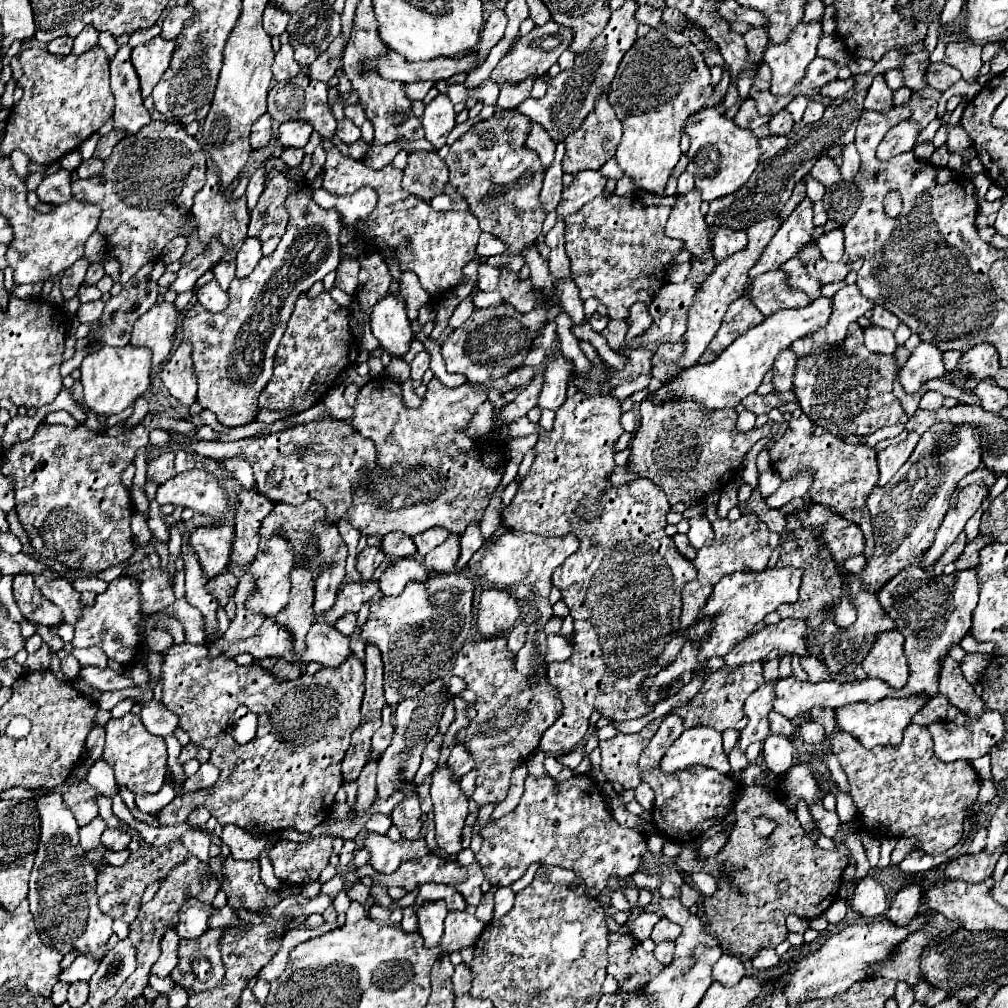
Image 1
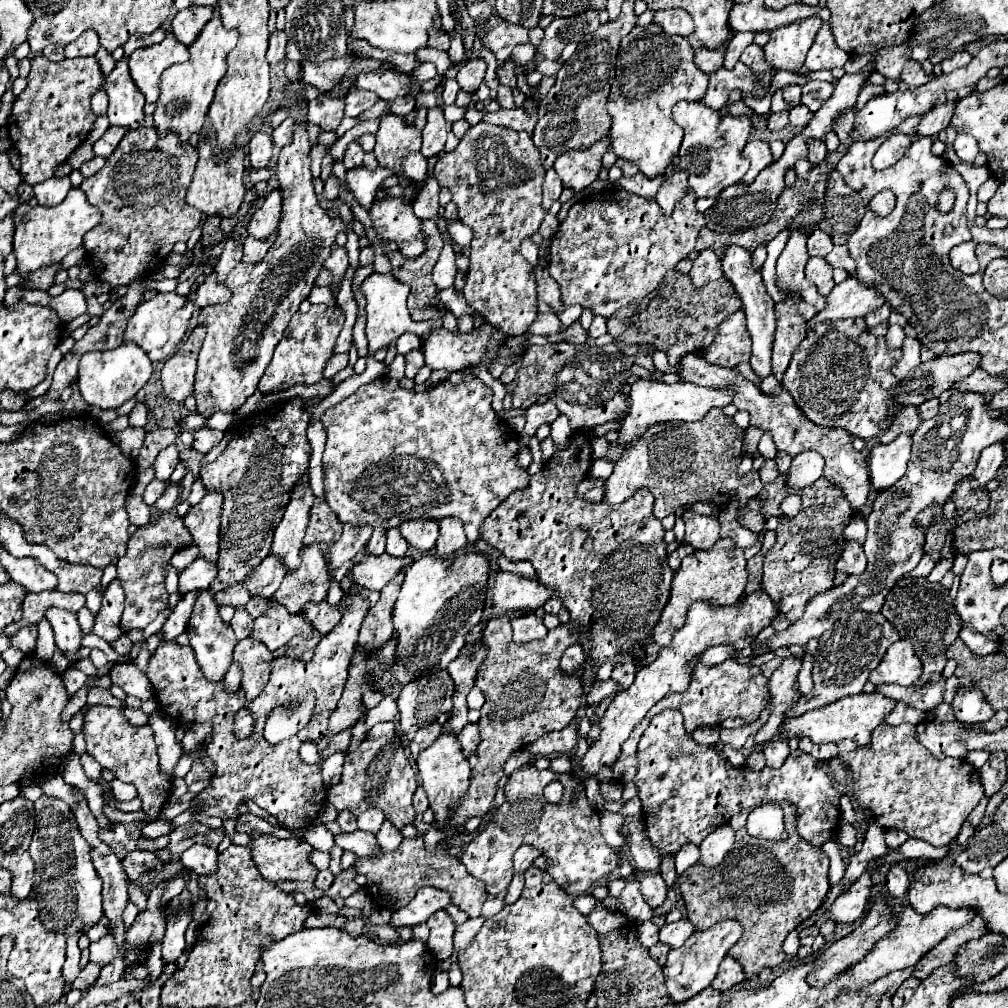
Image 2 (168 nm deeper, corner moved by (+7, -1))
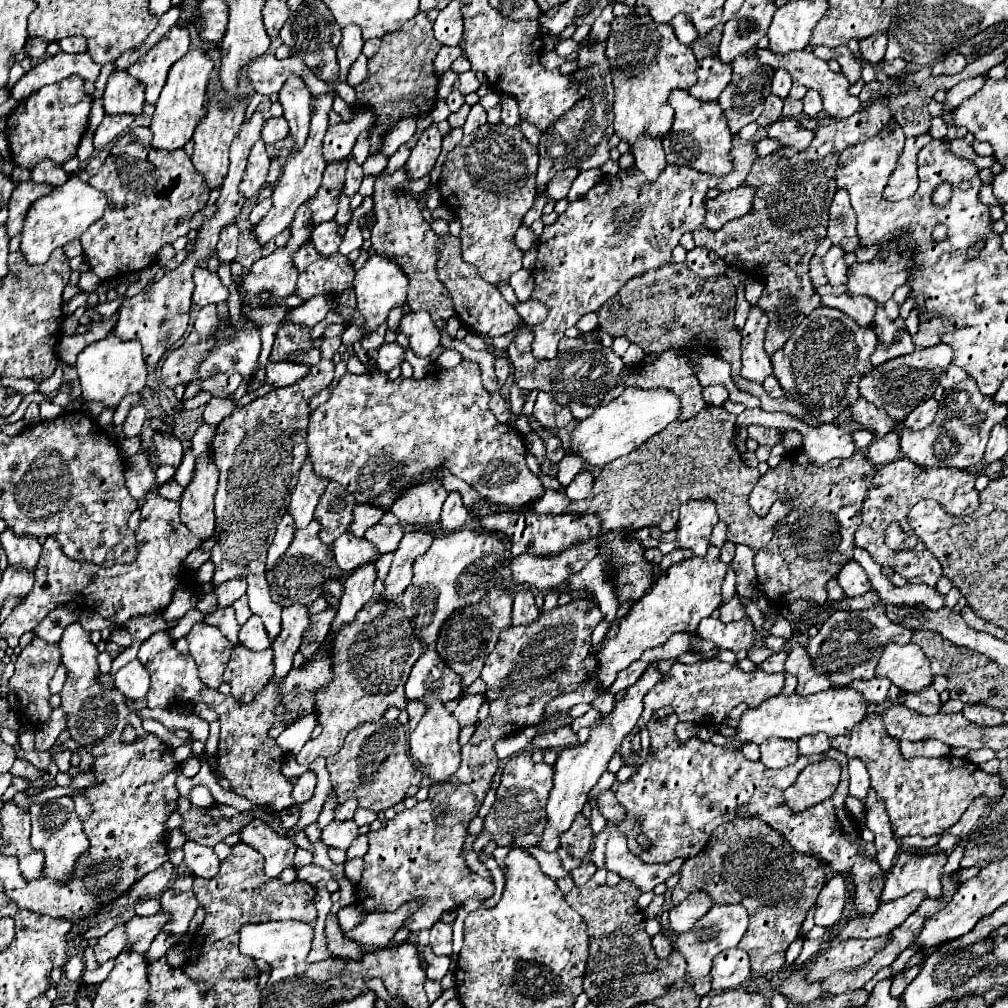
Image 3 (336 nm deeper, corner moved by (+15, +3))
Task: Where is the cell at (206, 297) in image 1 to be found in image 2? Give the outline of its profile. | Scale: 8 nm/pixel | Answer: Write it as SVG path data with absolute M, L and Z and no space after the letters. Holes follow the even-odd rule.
M214 274L206 276L206 280L198 286L196 290L196 300L194 304L204 308L204 306L210 306L210 304L224 304L230 300L230 290L216 280Z

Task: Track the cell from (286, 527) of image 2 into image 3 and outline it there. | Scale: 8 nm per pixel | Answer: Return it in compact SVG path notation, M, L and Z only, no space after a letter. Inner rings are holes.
M306 460L300 468L300 476L298 476L298 484L292 492L292 500L288 506L288 516L292 516L294 520L294 530L302 530L304 526L310 524L310 520L314 518L314 508L318 504L320 494L324 492L324 488L328 486L328 480L322 480L314 474L312 462Z

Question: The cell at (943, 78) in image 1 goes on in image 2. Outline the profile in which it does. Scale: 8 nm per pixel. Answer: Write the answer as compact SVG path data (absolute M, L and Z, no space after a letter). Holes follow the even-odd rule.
M908 60L908 64L900 72L900 80L906 82L908 86L922 86L922 84L930 82L930 76L926 76L926 72L922 70L922 64L920 62Z

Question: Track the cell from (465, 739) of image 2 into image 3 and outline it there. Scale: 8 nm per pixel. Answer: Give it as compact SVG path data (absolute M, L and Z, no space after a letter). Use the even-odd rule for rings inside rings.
M464 694L460 700L458 700L458 706L456 706L456 710L452 712L454 716L456 716L456 720L458 720L458 724L460 726L474 726L476 722L478 722L478 708L480 708L480 704L484 702L484 696L482 694L476 694L476 696L472 696L472 694Z

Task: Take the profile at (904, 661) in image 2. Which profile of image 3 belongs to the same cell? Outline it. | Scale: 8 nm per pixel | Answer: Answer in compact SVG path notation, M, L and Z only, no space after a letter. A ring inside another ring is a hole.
M888 644L876 666L876 676L888 678L902 692L920 692L932 684L930 662L916 644Z

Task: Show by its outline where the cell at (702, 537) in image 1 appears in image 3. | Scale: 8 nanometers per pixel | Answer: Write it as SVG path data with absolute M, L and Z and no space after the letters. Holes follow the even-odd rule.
M688 500L680 506L678 520L678 546L690 548L694 556L704 556L710 546L712 528L718 522L718 514L712 500Z

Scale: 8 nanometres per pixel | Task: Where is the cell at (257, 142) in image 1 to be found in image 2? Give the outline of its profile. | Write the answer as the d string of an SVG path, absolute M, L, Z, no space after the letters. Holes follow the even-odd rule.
M256 132L248 144L248 156L254 170L262 170L270 166L272 158L272 138L266 132Z

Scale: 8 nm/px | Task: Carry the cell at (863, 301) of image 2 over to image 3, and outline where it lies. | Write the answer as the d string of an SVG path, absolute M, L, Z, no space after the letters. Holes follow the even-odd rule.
M890 244L886 258L874 258L868 264L852 264L848 268L848 294L870 296L878 304L886 304L894 290L906 284L908 270L914 266L908 252Z

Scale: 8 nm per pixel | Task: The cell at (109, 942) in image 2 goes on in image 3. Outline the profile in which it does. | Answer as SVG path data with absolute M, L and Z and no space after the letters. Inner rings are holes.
M154 914L154 916L134 916L130 922L126 922L126 936L128 936L128 952L136 952L136 954L144 954L150 948L150 942L154 940L154 936L160 932L160 928L164 926L166 918L162 914Z

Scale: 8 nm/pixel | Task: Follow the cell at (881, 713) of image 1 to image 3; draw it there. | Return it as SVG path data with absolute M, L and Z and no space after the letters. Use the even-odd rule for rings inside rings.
M830 688L812 696L774 696L764 700L758 708L750 708L742 714L742 720L738 724L736 738L740 742L754 742L762 744L764 740L776 736L786 740L798 740L806 734L818 734L826 732L830 738L838 734L848 734L860 720L864 720L868 712L868 704L864 704L864 696L860 692L854 692L852 688Z

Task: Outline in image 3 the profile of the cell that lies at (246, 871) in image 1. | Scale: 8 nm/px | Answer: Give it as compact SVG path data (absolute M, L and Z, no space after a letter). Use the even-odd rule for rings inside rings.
M238 842L232 846L230 856L220 862L220 872L212 880L204 880L200 876L194 878L194 892L206 910L206 918L194 932L190 942L190 958L182 966L182 972L186 972L188 978L202 982L208 988L220 980L258 978L260 970L254 966L254 960L248 960L248 956L238 950L238 932L244 924L260 924L266 920L300 920L314 926L316 890L300 880L282 884L278 878L268 878L262 870L262 862L262 856L254 848Z

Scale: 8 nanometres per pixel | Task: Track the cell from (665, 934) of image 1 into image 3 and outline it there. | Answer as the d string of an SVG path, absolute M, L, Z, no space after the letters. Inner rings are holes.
M694 892L694 894L690 894L682 904L674 906L668 912L670 930L676 932L676 934L688 932L696 924L696 920L702 918L710 908L712 908L712 902L706 896L706 892Z

